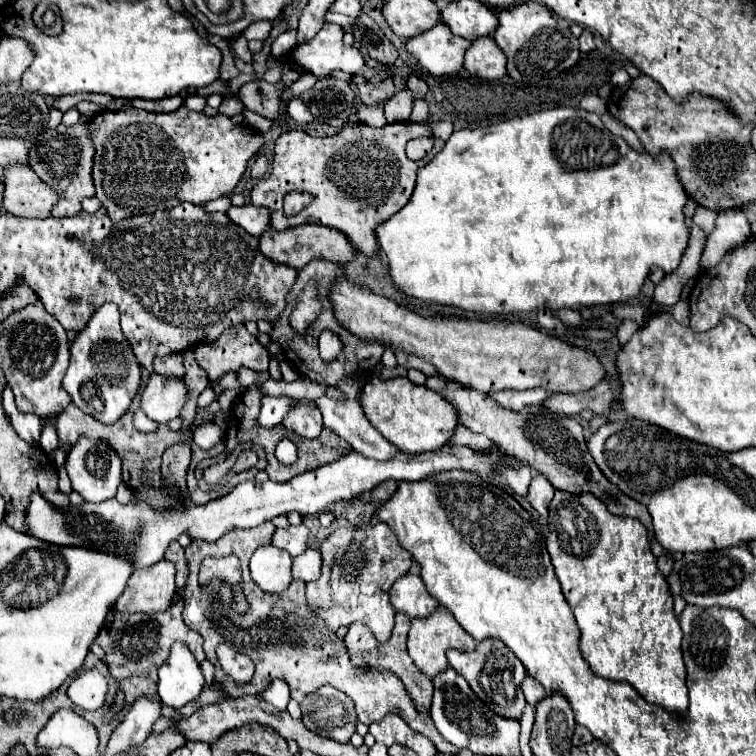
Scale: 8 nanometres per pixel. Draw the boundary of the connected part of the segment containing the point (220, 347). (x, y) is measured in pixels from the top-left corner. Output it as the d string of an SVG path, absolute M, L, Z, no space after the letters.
M237 324L231 334L227 328L227 334L217 342L195 346L195 358L209 374L209 380L219 380L227 372L237 372L239 368L265 372L271 360L267 348L261 346L243 324Z

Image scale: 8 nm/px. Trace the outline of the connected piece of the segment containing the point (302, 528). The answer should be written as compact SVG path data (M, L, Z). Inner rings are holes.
M299 524L289 528L277 528L273 536L273 546L287 550L295 558L307 550L307 540L309 540L309 530L305 524Z

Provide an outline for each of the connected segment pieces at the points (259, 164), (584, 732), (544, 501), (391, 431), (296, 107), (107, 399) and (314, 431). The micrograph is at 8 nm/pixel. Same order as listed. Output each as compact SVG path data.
M261 154L261 156L257 156L255 158L255 162L253 162L253 166L251 166L251 176L253 178L263 178L265 176L265 172L267 172L267 156L265 154Z
M577 726L575 728L575 734L573 734L573 746L583 746L583 744L591 744L593 742L593 736L591 736L591 732L587 730L587 728L583 728L583 726Z
M535 474L531 484L529 484L527 500L541 516L547 516L547 508L549 508L549 502L551 502L553 494L555 494L555 488L551 488L547 478L543 474Z
M373 378L367 382L361 394L361 404L369 422L401 452L407 454L421 454L431 452L445 446L455 428L459 426L457 410L451 402L447 402L441 394L429 390L427 386L417 386L407 378L393 378L393 380L379 380Z
M295 98L295 100L291 100L289 102L289 106L287 106L287 114L291 116L291 118L295 118L297 122L299 122L299 126L303 126L303 128L307 128L311 122L313 122L313 116L311 116L311 112L307 110L307 106L305 106L305 102L299 98Z
M103 304L89 320L87 328L71 344L71 364L63 378L63 388L73 404L103 424L115 424L131 406L141 382L141 366L121 332L119 310Z
M299 400L293 402L285 418L281 420L281 426L287 430L293 430L299 436L305 438L317 438L321 434L321 412L313 400Z

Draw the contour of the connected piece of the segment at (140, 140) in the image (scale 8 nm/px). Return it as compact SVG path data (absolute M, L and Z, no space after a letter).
M185 106L169 114L155 114L137 108L123 108L119 112L99 112L89 122L89 138L95 146L93 182L97 198L107 208L113 224L135 214L153 214L157 210L171 210L177 202L205 204L219 196L229 196L247 168L247 160L263 146L263 136L247 124L235 126L229 116L205 116L203 112L187 110Z

